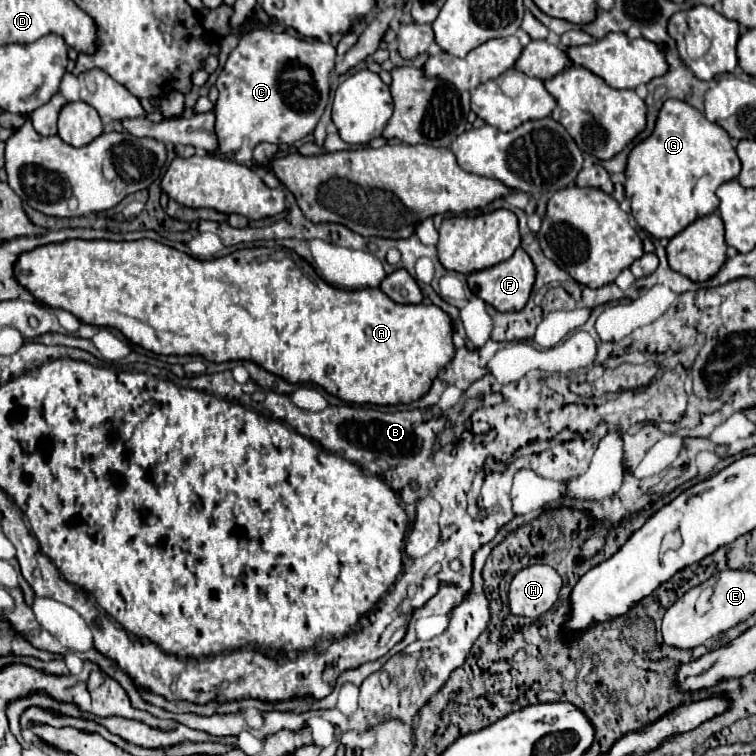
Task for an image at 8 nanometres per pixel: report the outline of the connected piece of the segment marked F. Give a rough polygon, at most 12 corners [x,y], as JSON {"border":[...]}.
{"border":[[522,248],[468,276],[468,288],[500,312],[520,312],[536,268]]}

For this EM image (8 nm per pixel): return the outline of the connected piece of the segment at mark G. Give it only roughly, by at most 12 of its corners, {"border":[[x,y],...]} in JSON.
{"border":[[666,100],[628,156],[638,226],[670,240],[740,174],[724,128]]}

